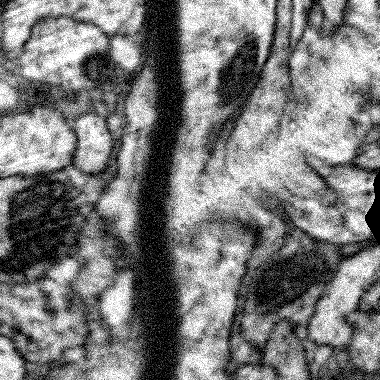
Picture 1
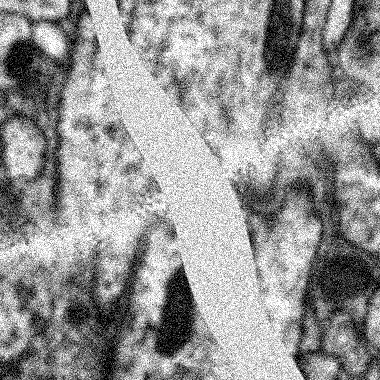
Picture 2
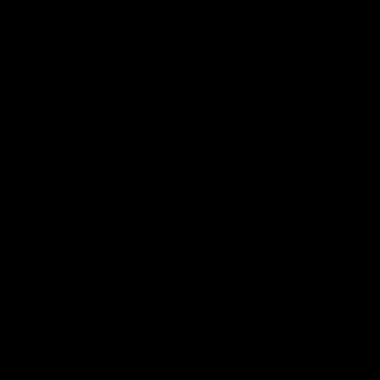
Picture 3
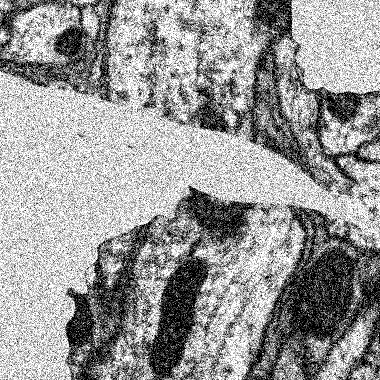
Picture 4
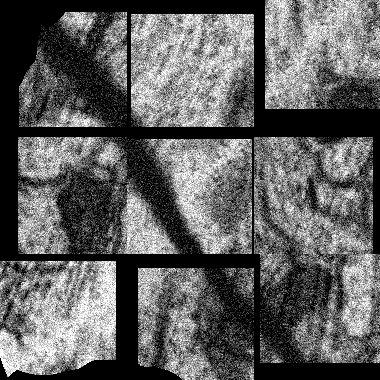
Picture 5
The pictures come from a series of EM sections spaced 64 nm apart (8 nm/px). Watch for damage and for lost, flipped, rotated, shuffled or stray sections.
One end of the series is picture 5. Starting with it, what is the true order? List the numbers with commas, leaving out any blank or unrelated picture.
5, 1, 2, 4

